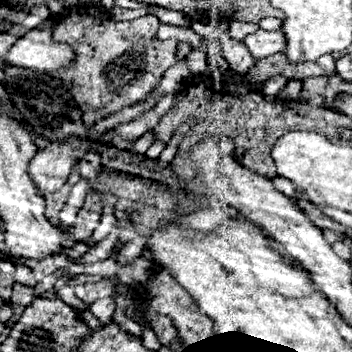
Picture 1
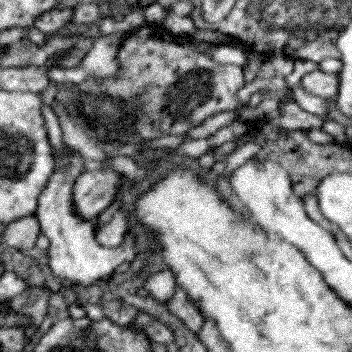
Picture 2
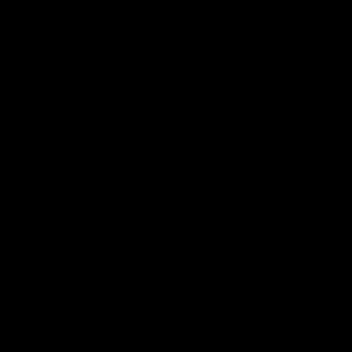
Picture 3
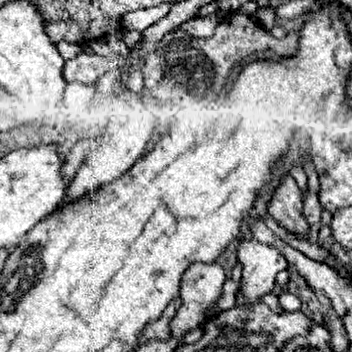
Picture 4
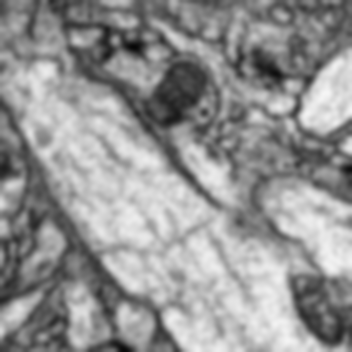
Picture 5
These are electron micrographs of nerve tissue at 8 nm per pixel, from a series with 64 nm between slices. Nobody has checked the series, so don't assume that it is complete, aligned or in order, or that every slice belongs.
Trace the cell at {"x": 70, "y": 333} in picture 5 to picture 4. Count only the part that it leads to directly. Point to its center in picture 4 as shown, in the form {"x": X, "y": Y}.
{"x": 261, "y": 264}

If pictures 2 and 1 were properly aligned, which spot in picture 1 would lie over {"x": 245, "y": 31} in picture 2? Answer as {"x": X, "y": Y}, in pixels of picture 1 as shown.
{"x": 178, "y": 0}

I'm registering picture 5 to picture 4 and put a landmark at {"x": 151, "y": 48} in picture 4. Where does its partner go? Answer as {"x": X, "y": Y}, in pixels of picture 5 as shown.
{"x": 210, "y": 80}

